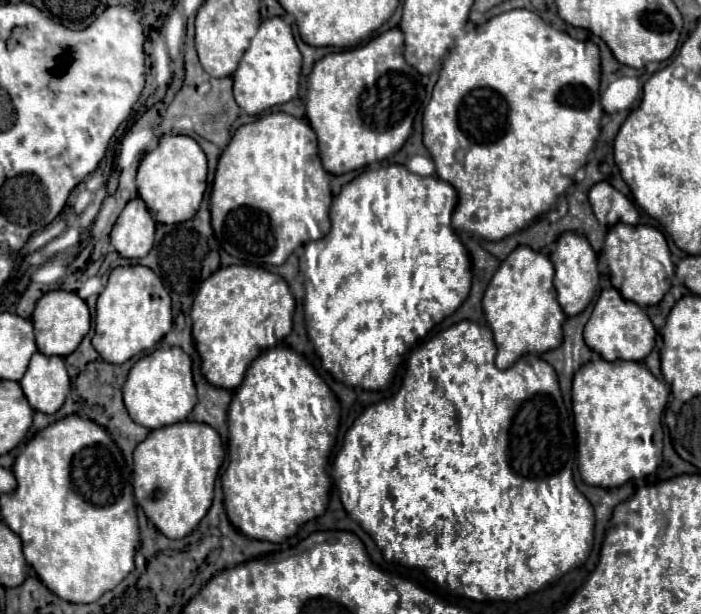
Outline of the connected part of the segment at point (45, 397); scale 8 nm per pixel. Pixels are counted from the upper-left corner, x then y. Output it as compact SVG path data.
M36 352L30 360L28 372L20 380L20 386L34 410L54 414L64 404L70 390L64 358Z

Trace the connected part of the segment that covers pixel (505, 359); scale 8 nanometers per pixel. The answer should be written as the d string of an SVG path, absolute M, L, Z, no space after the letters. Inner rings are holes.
M518 246L516 250L512 250L492 276L482 298L482 306L498 348L498 368L512 366L514 360L518 360L526 352L542 354L560 346L562 322L566 320L566 316L554 298L552 278L552 262L544 254L528 246Z

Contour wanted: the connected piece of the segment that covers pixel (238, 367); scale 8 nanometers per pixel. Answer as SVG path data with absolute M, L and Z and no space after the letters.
M218 268L192 302L192 338L202 358L202 374L212 386L234 390L240 386L250 362L266 348L276 346L292 330L294 296L286 280L262 268Z

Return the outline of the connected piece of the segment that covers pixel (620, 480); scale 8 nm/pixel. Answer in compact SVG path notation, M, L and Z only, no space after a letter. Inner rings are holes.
M596 358L596 360L590 360L588 364L584 364L576 374L574 374L574 386L572 386L572 412L574 412L574 426L576 434L578 434L578 470L582 480L590 486L602 486L602 488L616 488L616 486L622 486L624 482L632 480L632 478L639 479L642 476L648 476L656 470L660 458L662 458L663 449L663 431L660 425L660 418L664 414L668 402L668 384L654 378L652 372L642 364L642 362L626 362L626 360L614 360L614 362L608 362L604 358Z

